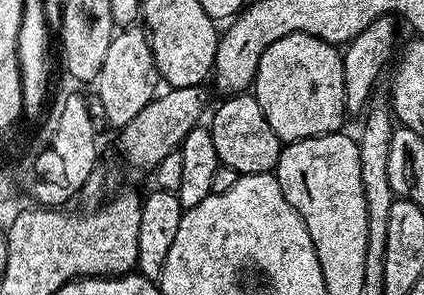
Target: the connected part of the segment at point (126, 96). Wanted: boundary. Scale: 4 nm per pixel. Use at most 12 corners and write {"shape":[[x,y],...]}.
{"shape":[[146,30],[111,39],[93,83],[108,127],[122,128],[160,82]]}

